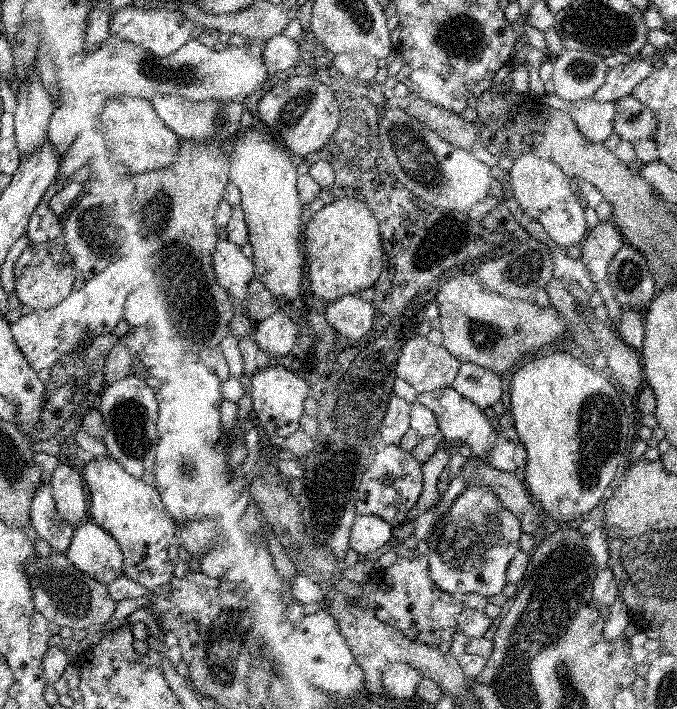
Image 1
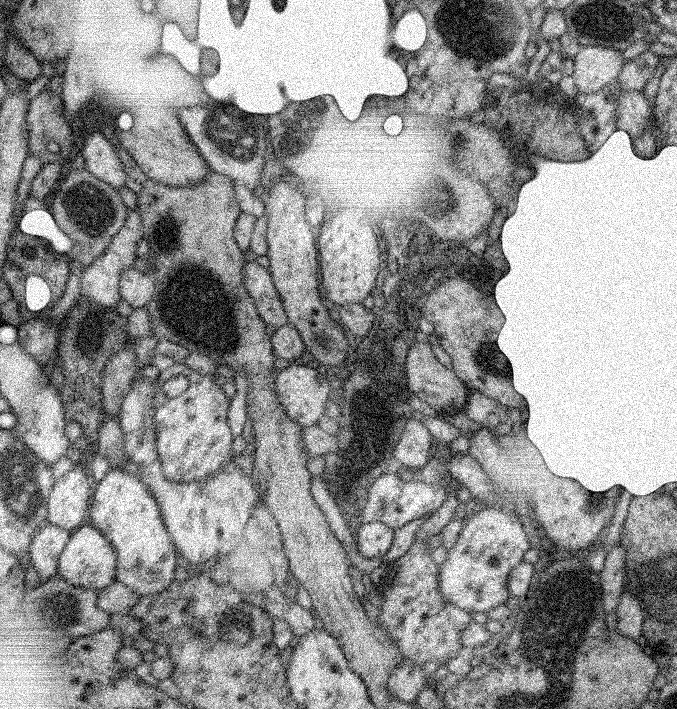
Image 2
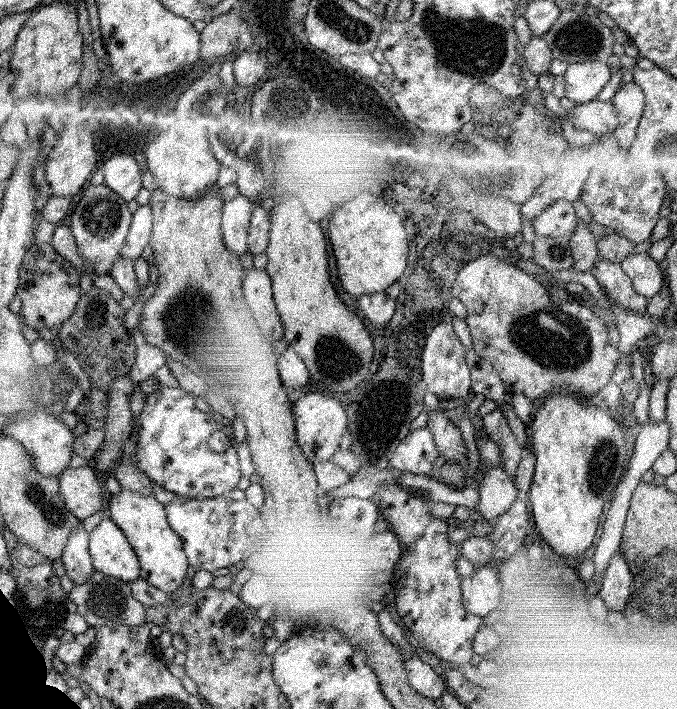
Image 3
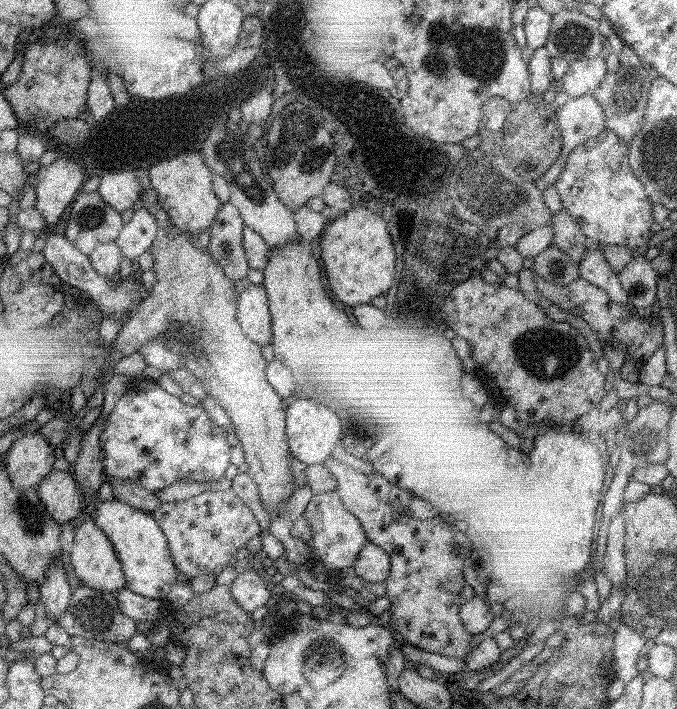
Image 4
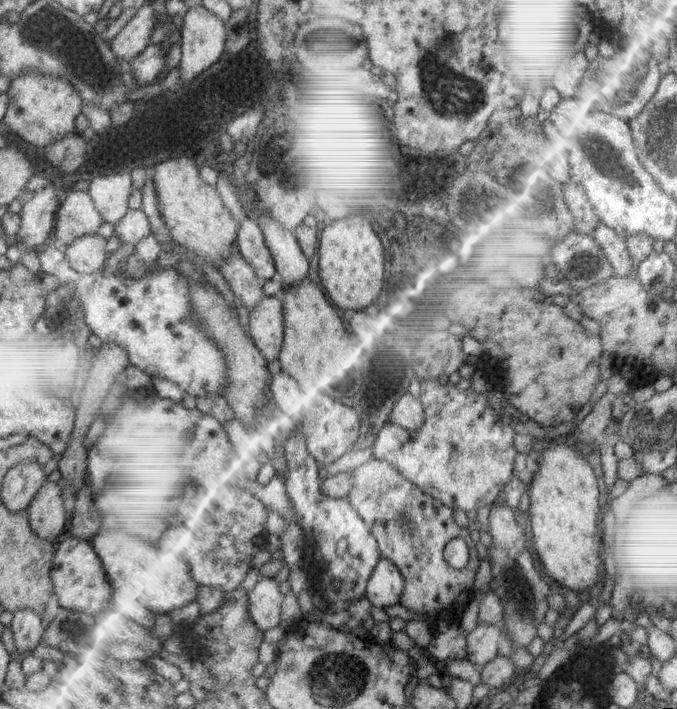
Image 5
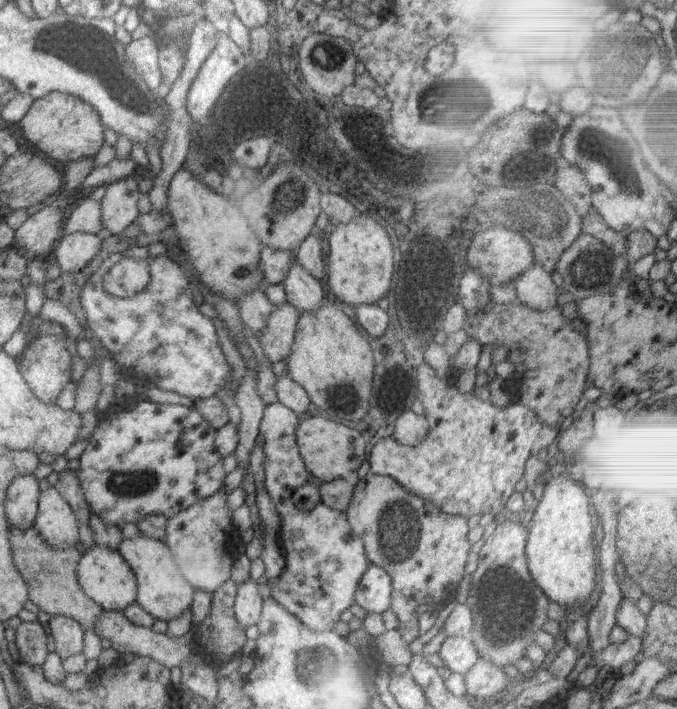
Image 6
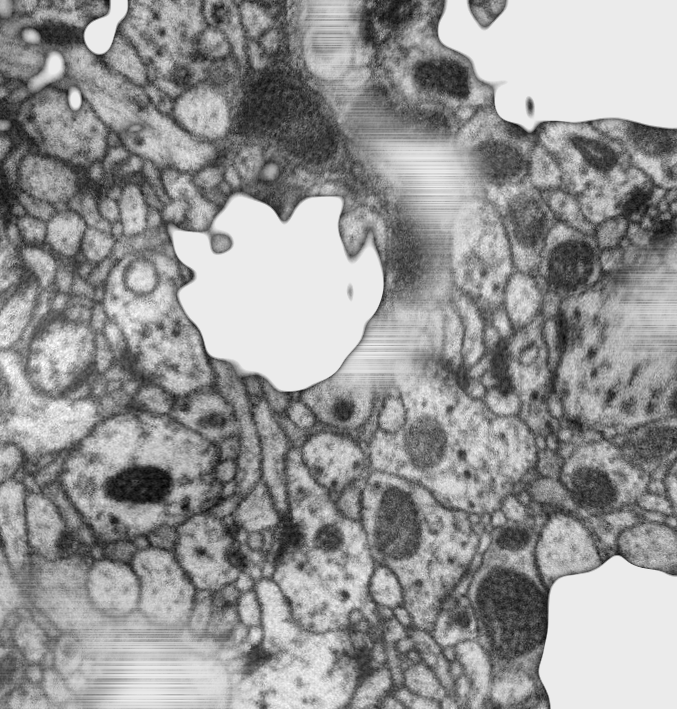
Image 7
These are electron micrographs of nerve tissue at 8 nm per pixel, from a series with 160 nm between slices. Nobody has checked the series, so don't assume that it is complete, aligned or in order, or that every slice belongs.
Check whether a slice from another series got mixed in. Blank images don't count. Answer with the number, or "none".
none

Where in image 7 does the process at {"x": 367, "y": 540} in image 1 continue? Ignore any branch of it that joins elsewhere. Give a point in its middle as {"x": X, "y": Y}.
{"x": 388, "y": 593}

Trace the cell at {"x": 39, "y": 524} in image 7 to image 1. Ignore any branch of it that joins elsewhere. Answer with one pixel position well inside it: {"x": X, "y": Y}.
{"x": 66, "y": 483}

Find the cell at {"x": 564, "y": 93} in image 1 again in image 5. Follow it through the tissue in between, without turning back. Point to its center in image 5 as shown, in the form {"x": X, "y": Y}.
{"x": 572, "y": 68}

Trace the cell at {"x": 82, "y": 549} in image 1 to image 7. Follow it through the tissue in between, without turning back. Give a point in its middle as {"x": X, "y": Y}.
{"x": 115, "y": 587}

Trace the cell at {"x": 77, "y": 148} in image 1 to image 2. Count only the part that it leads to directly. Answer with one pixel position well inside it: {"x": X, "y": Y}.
{"x": 79, "y": 85}

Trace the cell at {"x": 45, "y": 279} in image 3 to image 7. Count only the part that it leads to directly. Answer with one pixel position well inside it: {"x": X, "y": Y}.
{"x": 8, "y": 324}

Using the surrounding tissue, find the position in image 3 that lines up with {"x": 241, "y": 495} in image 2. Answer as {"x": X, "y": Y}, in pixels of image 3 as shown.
{"x": 248, "y": 523}

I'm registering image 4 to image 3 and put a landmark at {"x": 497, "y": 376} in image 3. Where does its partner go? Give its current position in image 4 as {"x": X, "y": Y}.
{"x": 487, "y": 388}

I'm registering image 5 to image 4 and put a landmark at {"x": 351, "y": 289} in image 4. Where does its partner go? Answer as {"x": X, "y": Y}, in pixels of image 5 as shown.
{"x": 347, "y": 296}

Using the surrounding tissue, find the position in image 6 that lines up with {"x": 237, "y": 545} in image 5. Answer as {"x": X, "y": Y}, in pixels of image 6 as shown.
{"x": 220, "y": 537}

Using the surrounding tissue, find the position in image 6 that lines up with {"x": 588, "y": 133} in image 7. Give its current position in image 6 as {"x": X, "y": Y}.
{"x": 611, "y": 128}

